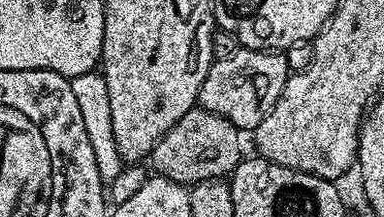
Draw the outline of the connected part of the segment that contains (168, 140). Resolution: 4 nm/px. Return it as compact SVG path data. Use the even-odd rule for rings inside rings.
M196 107L181 115L151 148L149 165L152 170L155 168L158 176L167 177L178 185L190 187L202 181L217 181L226 178L239 165L239 137L240 129L229 123L229 119L221 119L221 115L213 115L213 111Z

